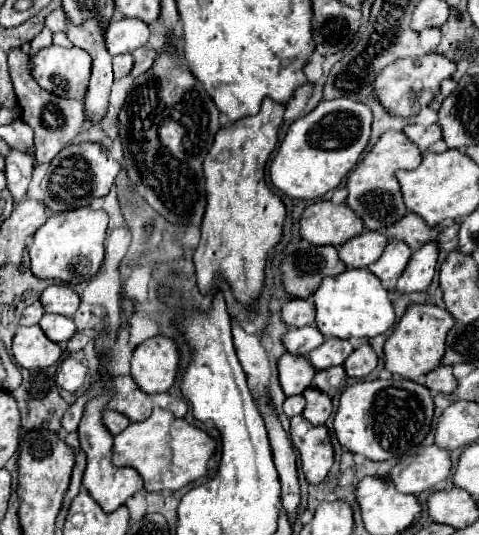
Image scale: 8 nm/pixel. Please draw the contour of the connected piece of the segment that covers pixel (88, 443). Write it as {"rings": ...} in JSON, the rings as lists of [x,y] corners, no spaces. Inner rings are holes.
{"rings":[[[110,395],[96,397],[88,403],[86,413],[84,413],[80,427],[78,427],[78,435],[80,435],[82,449],[88,455],[88,467],[86,467],[84,477],[82,477],[82,487],[92,495],[92,499],[102,507],[104,513],[112,513],[118,507],[122,507],[128,497],[138,493],[144,487],[144,481],[142,481],[140,473],[134,469],[128,469],[128,467],[126,469],[122,469],[122,467],[114,469],[112,467],[112,439],[114,437],[106,431],[106,427],[102,427],[102,409],[106,405],[106,399],[110,399]]]}

